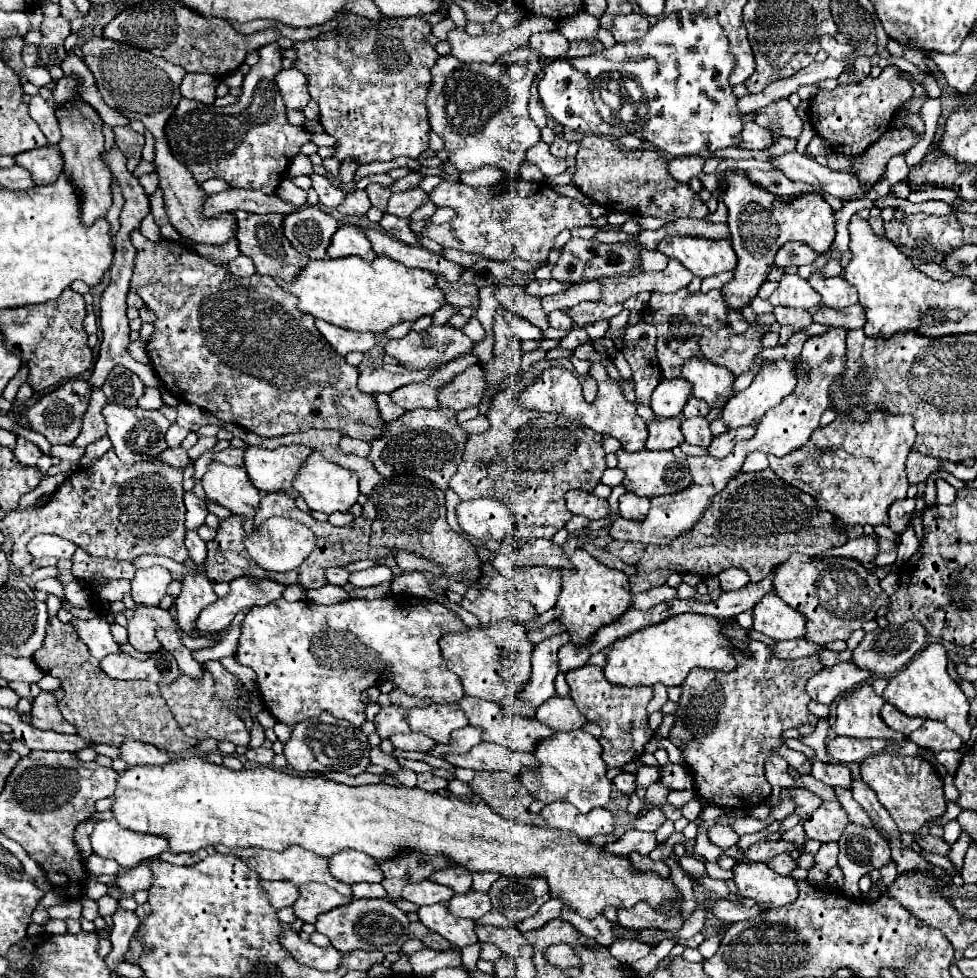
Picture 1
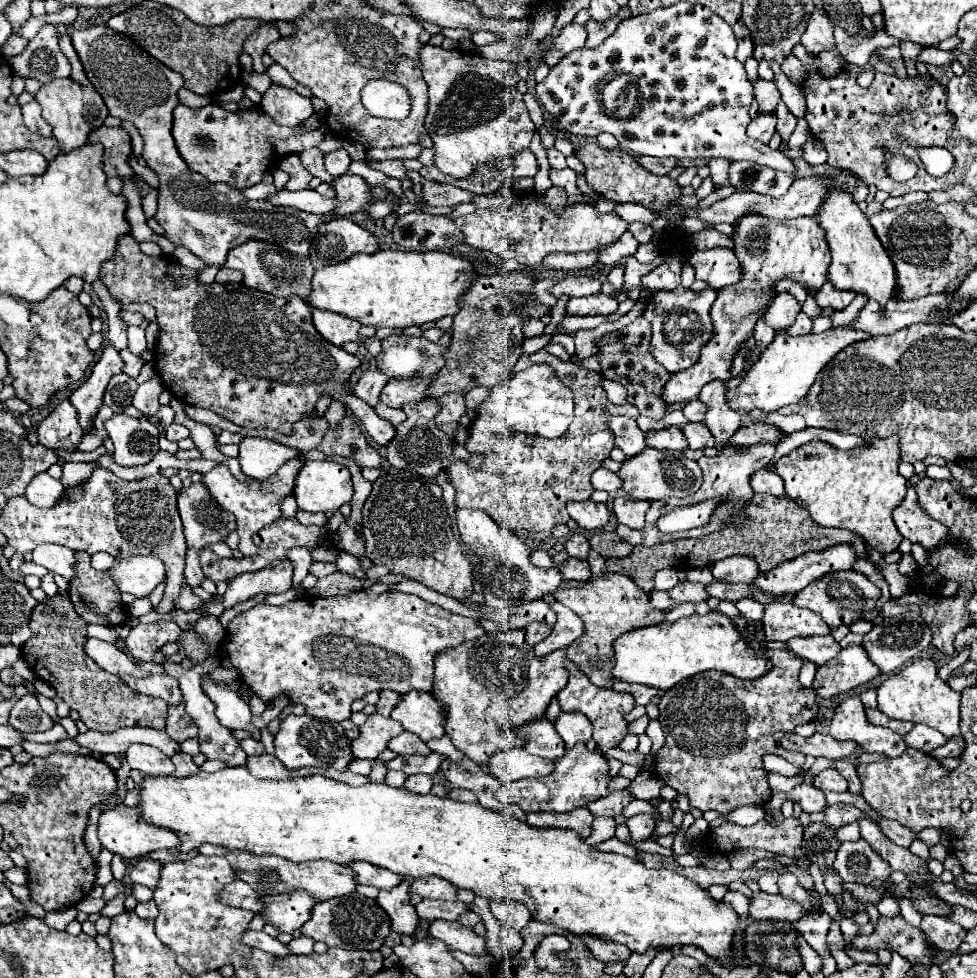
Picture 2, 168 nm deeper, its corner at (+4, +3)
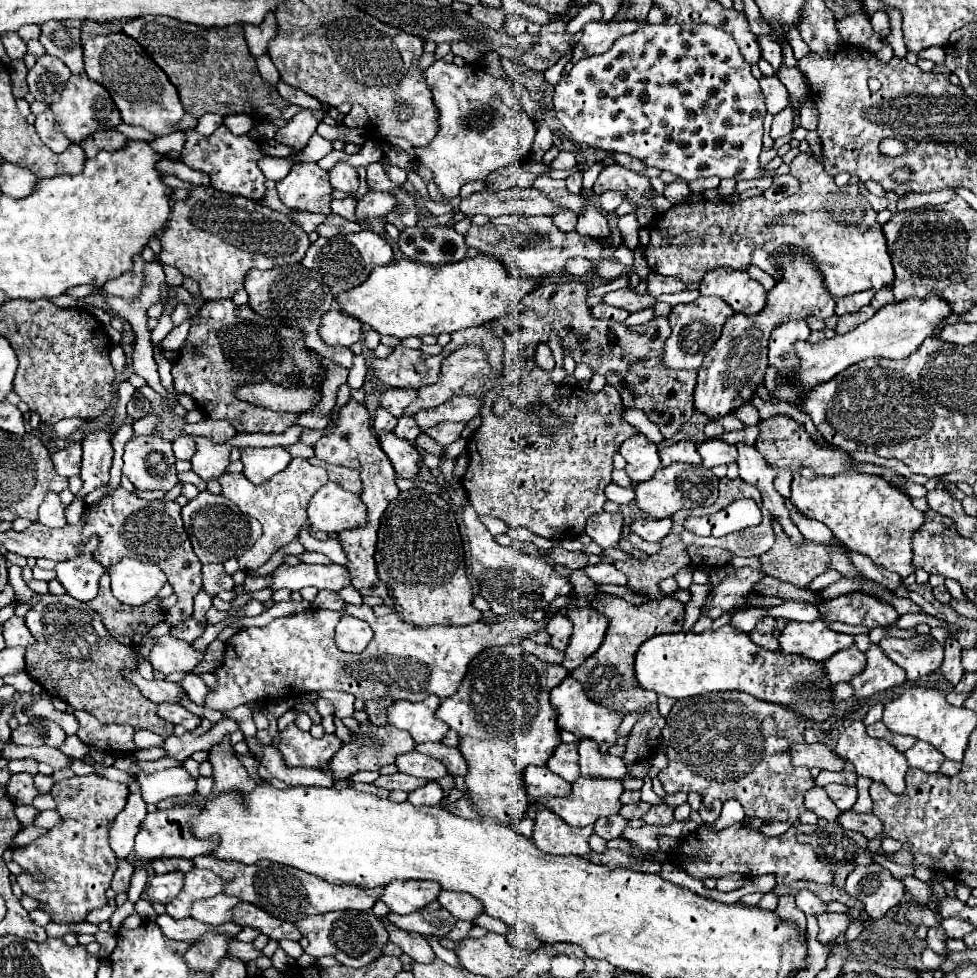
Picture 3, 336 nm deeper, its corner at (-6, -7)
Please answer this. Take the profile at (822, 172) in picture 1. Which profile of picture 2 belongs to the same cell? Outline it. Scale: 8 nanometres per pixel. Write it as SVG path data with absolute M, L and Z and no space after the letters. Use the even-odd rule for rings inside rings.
M680 1L672 7L620 21L616 31L604 39L602 45L594 49L576 49L562 57L546 79L536 85L536 97L564 131L592 137L602 131L612 133L618 139L620 149L636 157L722 157L728 161L752 161L796 177L796 165L788 155L746 135L751 121L748 109L754 99L752 83L746 77L744 65L736 59L736 37L732 27L704 5ZM624 75L628 75L626 85L620 87L618 95L606 97L610 83Z

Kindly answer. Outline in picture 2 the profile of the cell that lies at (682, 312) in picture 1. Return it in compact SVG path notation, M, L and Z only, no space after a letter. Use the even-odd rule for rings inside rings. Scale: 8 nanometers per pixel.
M676 287L674 291L658 291L652 295L646 305L644 317L652 325L652 341L650 353L662 363L670 373L678 373L682 369L692 367L702 353L702 347L712 339L712 319L710 307L716 299L716 289L708 287L700 293L694 293L684 287Z

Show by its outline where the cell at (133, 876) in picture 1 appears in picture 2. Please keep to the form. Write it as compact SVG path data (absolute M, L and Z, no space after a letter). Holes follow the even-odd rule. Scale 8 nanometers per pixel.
M140 859L128 873L130 883L142 883L150 889L156 889L158 881L160 881L160 869L162 863L160 861L152 861L152 859Z

